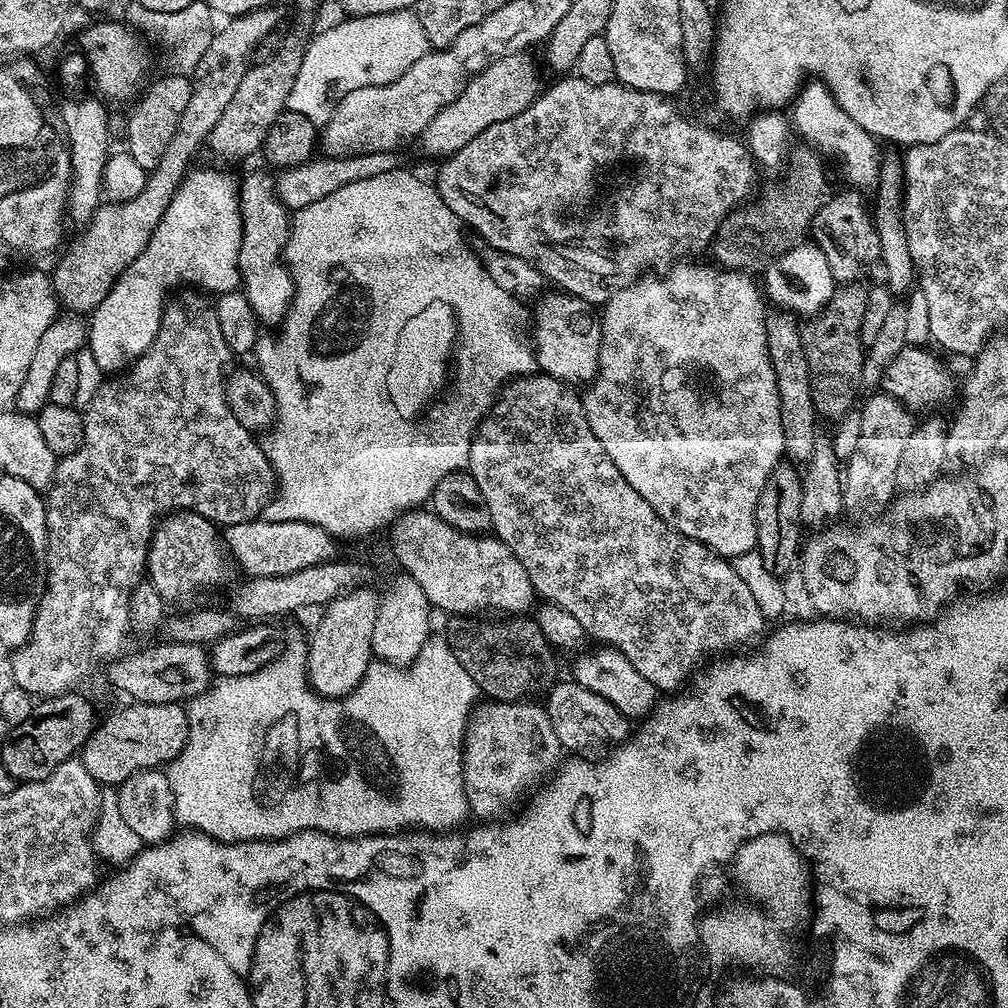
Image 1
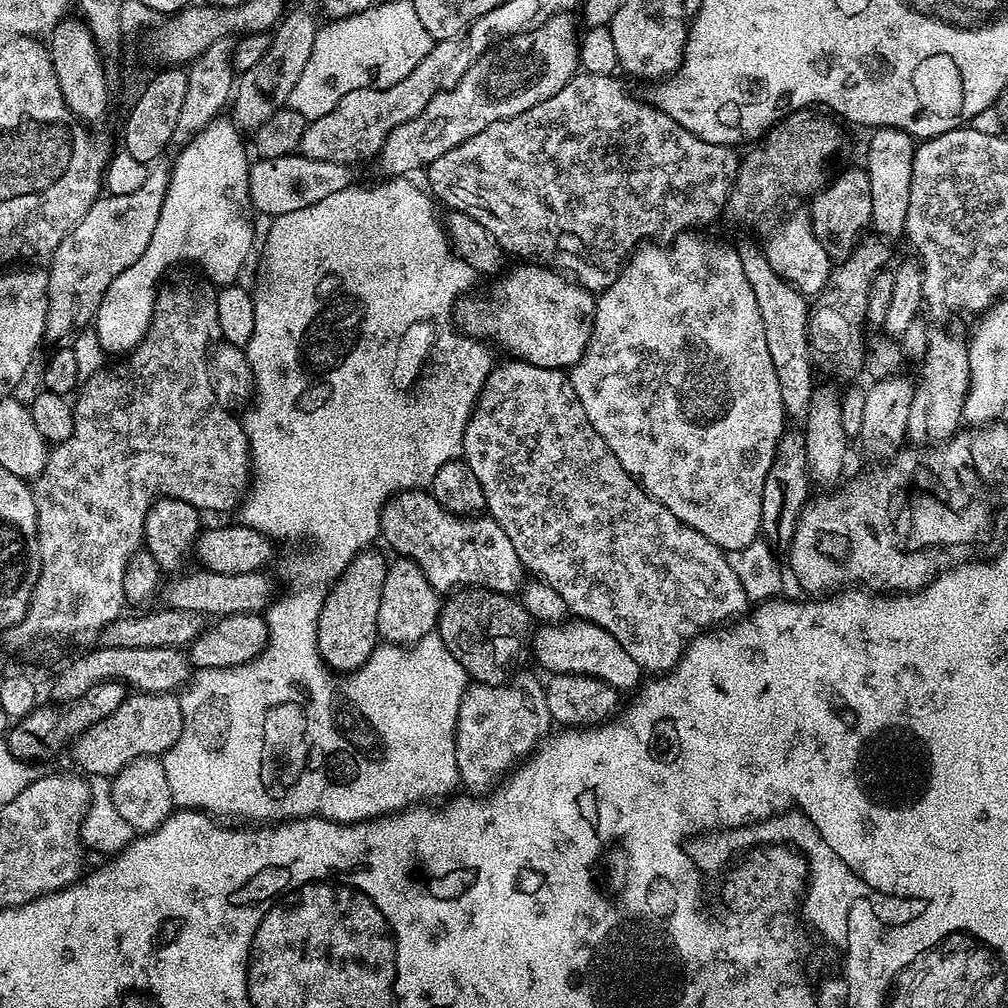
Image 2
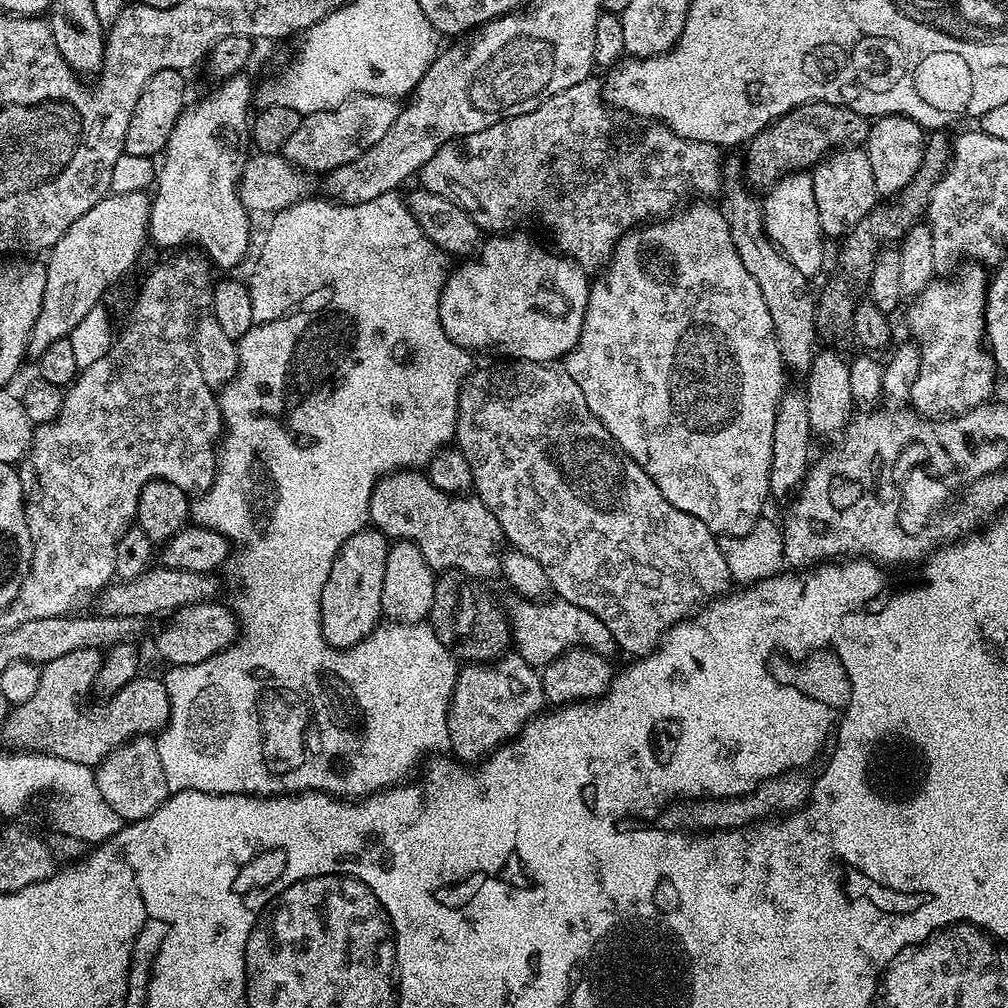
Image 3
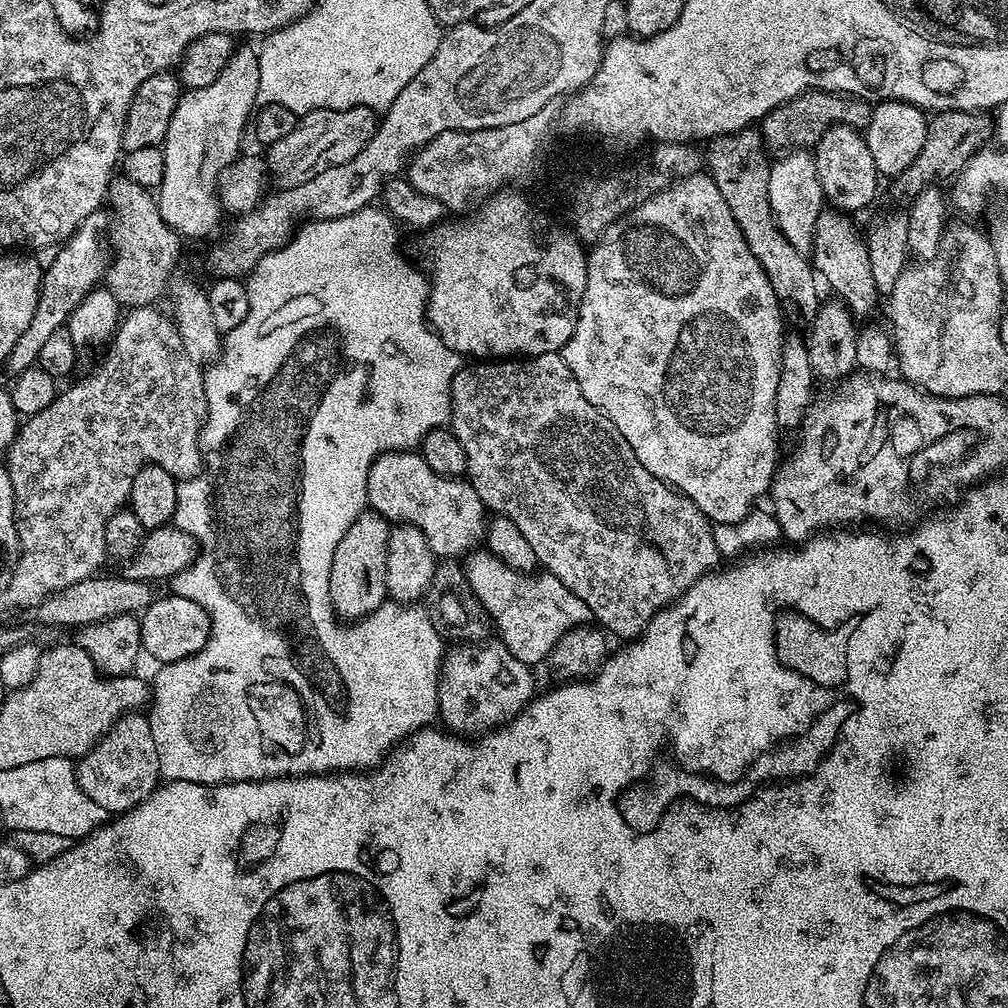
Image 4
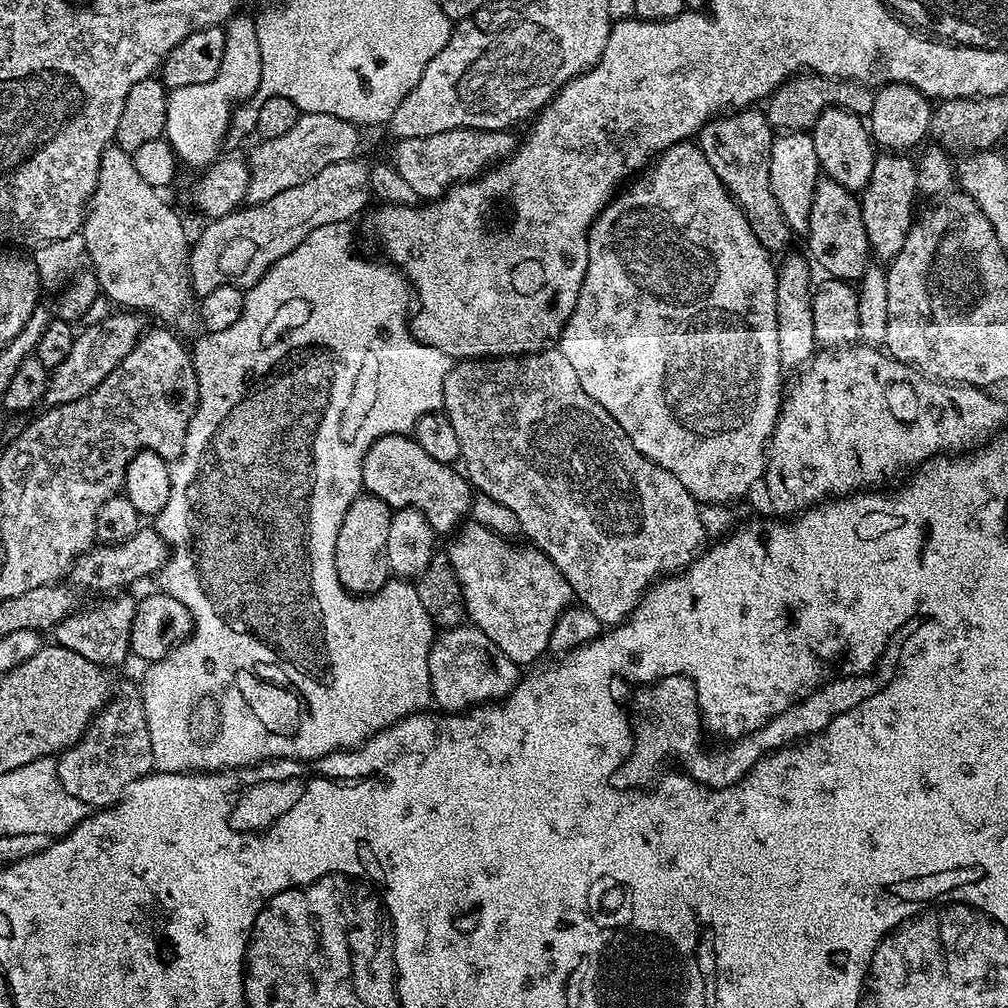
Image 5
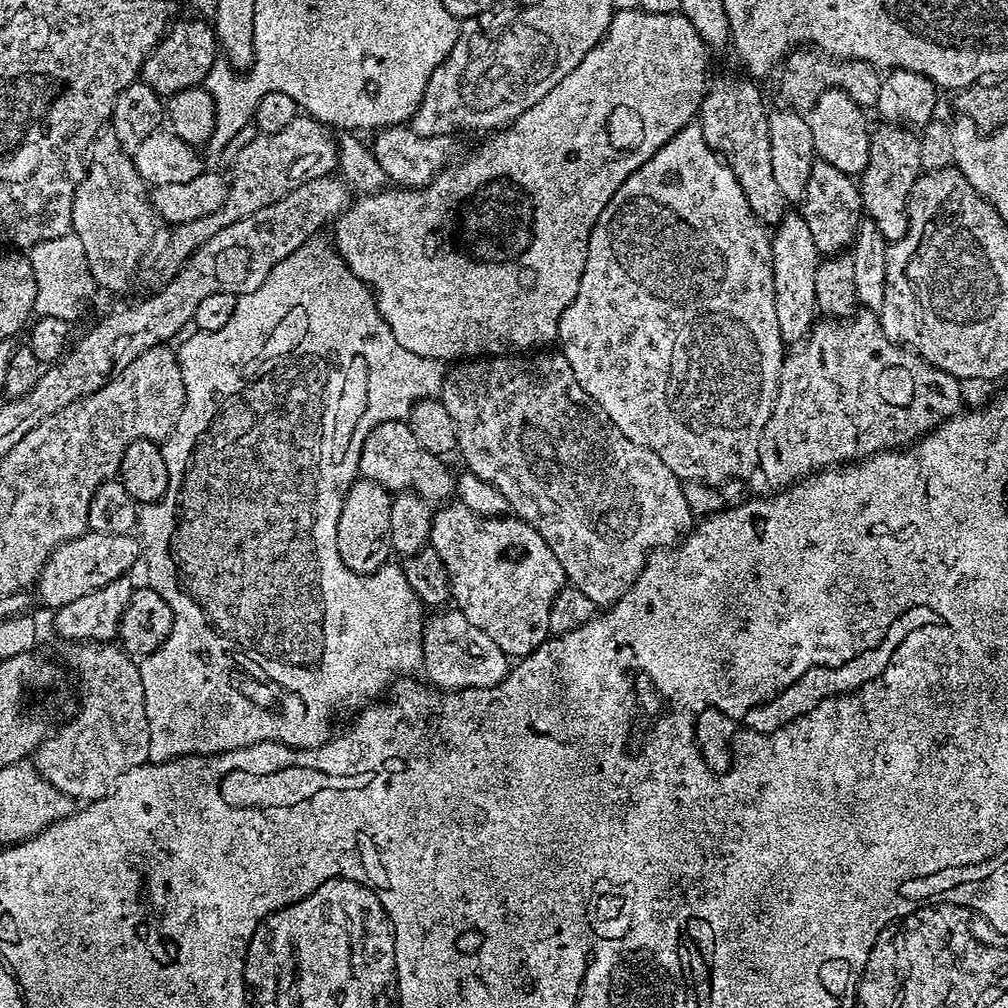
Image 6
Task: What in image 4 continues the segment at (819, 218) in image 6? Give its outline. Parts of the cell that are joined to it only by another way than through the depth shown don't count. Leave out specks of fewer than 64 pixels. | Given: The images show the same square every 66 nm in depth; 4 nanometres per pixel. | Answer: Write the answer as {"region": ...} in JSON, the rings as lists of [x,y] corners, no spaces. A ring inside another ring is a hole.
{"region":[[[824,210],[821,212],[816,229],[814,242],[810,253],[810,263],[824,280],[833,288],[835,295],[847,304],[853,317],[868,316],[876,308],[878,293],[874,286],[874,274],[870,274],[870,258],[868,246],[862,232],[852,225],[853,217],[839,210]]]}

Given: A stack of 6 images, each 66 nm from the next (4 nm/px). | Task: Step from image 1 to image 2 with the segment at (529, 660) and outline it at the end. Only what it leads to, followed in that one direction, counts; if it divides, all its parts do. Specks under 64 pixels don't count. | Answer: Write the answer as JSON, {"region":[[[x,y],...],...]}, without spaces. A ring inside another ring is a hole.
{"region":[[[470,588],[451,593],[441,603],[435,631],[439,632],[442,642],[446,642],[446,650],[458,658],[458,666],[462,666],[462,670],[466,670],[468,677],[475,683],[507,684],[510,679],[508,667],[519,662],[524,648],[526,652],[526,645],[534,632],[534,621],[519,599],[503,592],[492,592],[488,588]]]}

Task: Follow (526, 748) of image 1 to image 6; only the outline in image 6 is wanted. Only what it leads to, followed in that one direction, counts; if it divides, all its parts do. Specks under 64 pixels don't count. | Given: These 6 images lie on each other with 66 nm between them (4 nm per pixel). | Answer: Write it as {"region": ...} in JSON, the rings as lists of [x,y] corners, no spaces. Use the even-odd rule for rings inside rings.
{"region":[[[436,610],[436,612],[427,617],[424,622],[424,633],[422,634],[422,661],[423,671],[428,671],[427,679],[431,681],[435,687],[441,690],[459,690],[461,688],[489,688],[504,680],[508,674],[510,667],[509,657],[504,655],[502,649],[498,646],[498,642],[494,642],[494,638],[486,638],[486,634],[482,634],[482,630],[478,630],[478,626],[474,626],[474,622],[470,622],[470,618],[466,618],[459,610],[451,610],[452,612],[444,612],[448,610]]]}

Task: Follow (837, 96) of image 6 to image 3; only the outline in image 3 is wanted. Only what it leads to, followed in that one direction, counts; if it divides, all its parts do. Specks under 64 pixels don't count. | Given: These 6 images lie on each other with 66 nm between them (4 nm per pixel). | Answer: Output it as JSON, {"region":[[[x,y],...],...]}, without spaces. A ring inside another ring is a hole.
{"region":[[[849,146],[829,152],[815,168],[811,169],[810,175],[814,198],[818,202],[818,222],[825,237],[847,236],[848,231],[858,226],[858,222],[862,222],[862,218],[866,218],[866,214],[870,214],[870,210],[878,203],[870,158],[863,147]]]}

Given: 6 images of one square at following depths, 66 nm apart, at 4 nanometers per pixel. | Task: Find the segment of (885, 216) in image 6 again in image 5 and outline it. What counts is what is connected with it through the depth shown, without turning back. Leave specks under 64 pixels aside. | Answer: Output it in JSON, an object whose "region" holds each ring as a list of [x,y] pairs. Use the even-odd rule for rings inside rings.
{"region":[[[880,154],[877,155],[876,161],[872,166],[870,182],[862,189],[862,195],[859,197],[860,209],[862,210],[862,222],[866,226],[868,235],[868,245],[873,257],[876,256],[880,262],[891,262],[902,250],[902,242],[906,240],[906,234],[912,228],[914,223],[914,211],[912,212],[912,203],[918,197],[917,189],[917,165],[913,157],[908,154]]]}

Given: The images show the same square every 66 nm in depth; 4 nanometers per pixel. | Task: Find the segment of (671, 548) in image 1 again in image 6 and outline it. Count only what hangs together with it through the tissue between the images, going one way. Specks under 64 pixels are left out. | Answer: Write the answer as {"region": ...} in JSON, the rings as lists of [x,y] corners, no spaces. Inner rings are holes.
{"region":[[[540,350],[535,354],[489,354],[479,358],[465,358],[453,363],[444,373],[444,381],[440,387],[439,400],[450,410],[450,418],[454,418],[456,427],[456,446],[459,455],[464,455],[464,466],[487,484],[492,484],[506,498],[509,509],[519,519],[525,520],[542,538],[546,538],[546,546],[554,550],[554,558],[562,566],[564,575],[571,587],[582,590],[590,602],[597,606],[610,606],[627,592],[629,585],[636,580],[636,575],[644,568],[648,555],[654,551],[675,545],[689,531],[694,517],[690,506],[686,504],[681,477],[674,475],[670,466],[654,454],[646,446],[626,438],[618,426],[610,420],[606,410],[578,386],[578,378],[574,378],[574,370],[570,370],[570,362],[559,351]]]}

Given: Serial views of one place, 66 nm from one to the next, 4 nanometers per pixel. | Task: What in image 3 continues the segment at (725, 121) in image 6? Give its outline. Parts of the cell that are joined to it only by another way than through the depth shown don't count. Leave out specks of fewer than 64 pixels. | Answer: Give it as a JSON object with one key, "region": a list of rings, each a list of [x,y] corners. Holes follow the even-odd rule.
{"region":[[[725,163],[722,168],[723,191],[728,191],[728,208],[726,215],[730,226],[730,238],[734,238],[734,250],[738,250],[738,258],[742,258],[742,266],[750,270],[754,282],[758,282],[758,290],[762,290],[762,298],[770,309],[770,318],[774,322],[774,334],[778,342],[780,357],[784,360],[785,369],[792,368],[800,374],[807,373],[812,367],[814,349],[817,347],[818,329],[816,327],[816,306],[818,303],[814,292],[808,289],[809,277],[794,270],[794,266],[785,258],[780,249],[766,234],[764,229],[764,205],[761,197],[751,196],[744,189],[745,181],[739,180],[742,168],[736,164]]]}

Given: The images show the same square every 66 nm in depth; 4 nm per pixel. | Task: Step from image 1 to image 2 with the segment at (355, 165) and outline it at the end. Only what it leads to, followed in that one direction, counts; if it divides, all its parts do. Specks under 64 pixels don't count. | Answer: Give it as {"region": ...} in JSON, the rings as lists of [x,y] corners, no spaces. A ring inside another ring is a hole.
{"region":[[[299,154],[284,157],[257,159],[248,169],[248,199],[257,213],[265,212],[268,218],[290,214],[293,210],[306,210],[338,190],[353,187],[353,165],[338,162],[318,162]],[[257,162],[257,164],[256,164]]]}

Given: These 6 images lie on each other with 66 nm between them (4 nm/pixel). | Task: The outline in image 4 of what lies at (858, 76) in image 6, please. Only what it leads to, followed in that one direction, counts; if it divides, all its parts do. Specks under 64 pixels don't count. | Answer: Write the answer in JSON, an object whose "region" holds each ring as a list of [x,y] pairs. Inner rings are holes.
{"region":[[[804,92],[790,102],[778,106],[766,114],[758,125],[758,131],[764,137],[765,145],[776,150],[811,149],[836,124],[848,124],[851,128],[867,128],[872,117],[873,105],[867,100],[858,100],[838,92]]]}

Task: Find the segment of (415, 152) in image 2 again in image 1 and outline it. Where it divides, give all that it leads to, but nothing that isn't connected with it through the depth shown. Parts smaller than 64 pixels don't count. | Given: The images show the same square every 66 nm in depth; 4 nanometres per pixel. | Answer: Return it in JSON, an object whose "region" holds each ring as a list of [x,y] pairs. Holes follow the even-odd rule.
{"region":[[[531,51],[509,52],[486,65],[462,90],[454,102],[450,102],[424,127],[418,137],[418,145],[428,156],[447,158],[454,155],[466,142],[478,138],[482,130],[522,114],[541,95],[540,72],[532,61]]]}

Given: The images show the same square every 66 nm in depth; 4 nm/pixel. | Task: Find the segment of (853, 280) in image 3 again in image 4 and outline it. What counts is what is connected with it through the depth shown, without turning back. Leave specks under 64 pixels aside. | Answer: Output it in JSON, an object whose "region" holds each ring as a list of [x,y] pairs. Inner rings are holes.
{"region":[[[938,112],[929,119],[926,130],[926,142],[922,142],[922,150],[918,158],[907,170],[895,177],[894,192],[898,196],[912,198],[919,189],[935,185],[938,180],[955,177],[964,163],[980,151],[993,139],[994,120],[984,112]]]}

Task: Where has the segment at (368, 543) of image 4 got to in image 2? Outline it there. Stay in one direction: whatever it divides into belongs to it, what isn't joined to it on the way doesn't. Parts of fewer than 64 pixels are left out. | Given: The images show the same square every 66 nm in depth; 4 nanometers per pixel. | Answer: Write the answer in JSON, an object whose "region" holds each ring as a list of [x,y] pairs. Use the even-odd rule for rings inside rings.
{"region":[[[359,552],[343,572],[337,575],[324,605],[318,614],[318,654],[324,665],[337,674],[354,672],[370,658],[378,646],[378,608],[381,605],[382,586],[386,581],[389,561],[380,552]]]}

